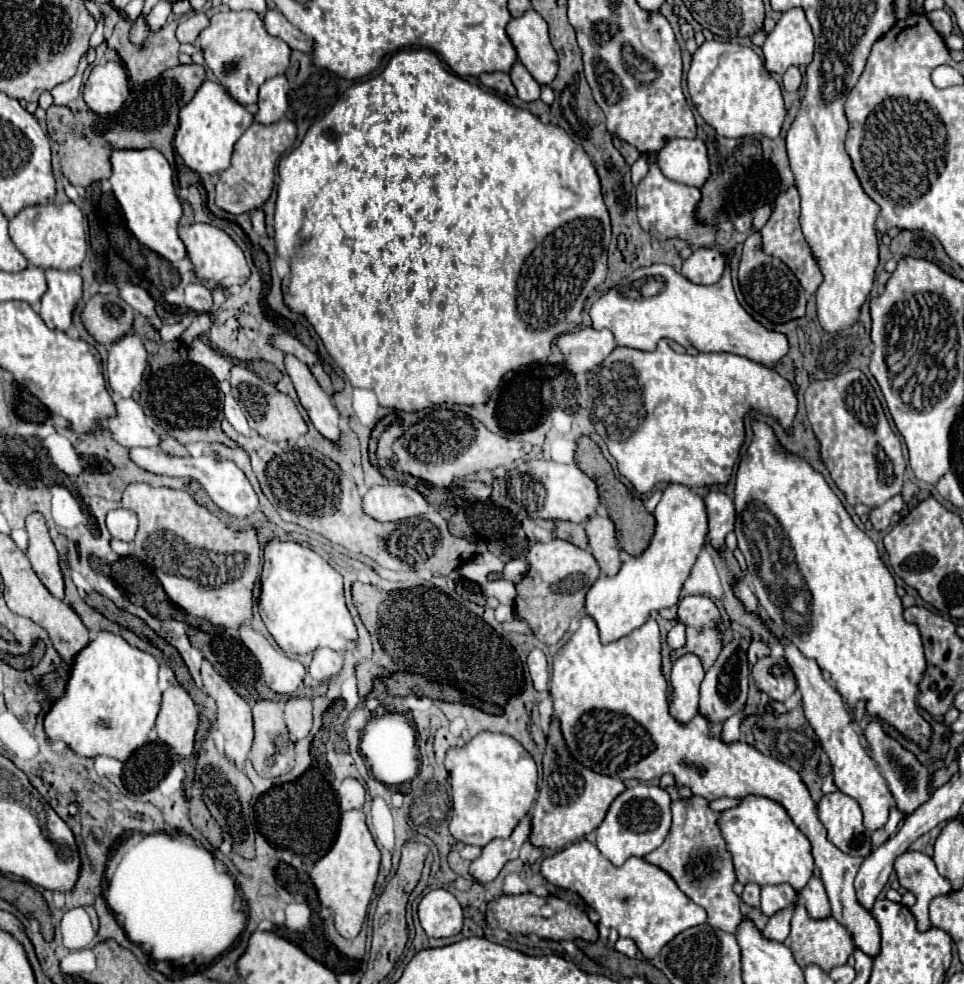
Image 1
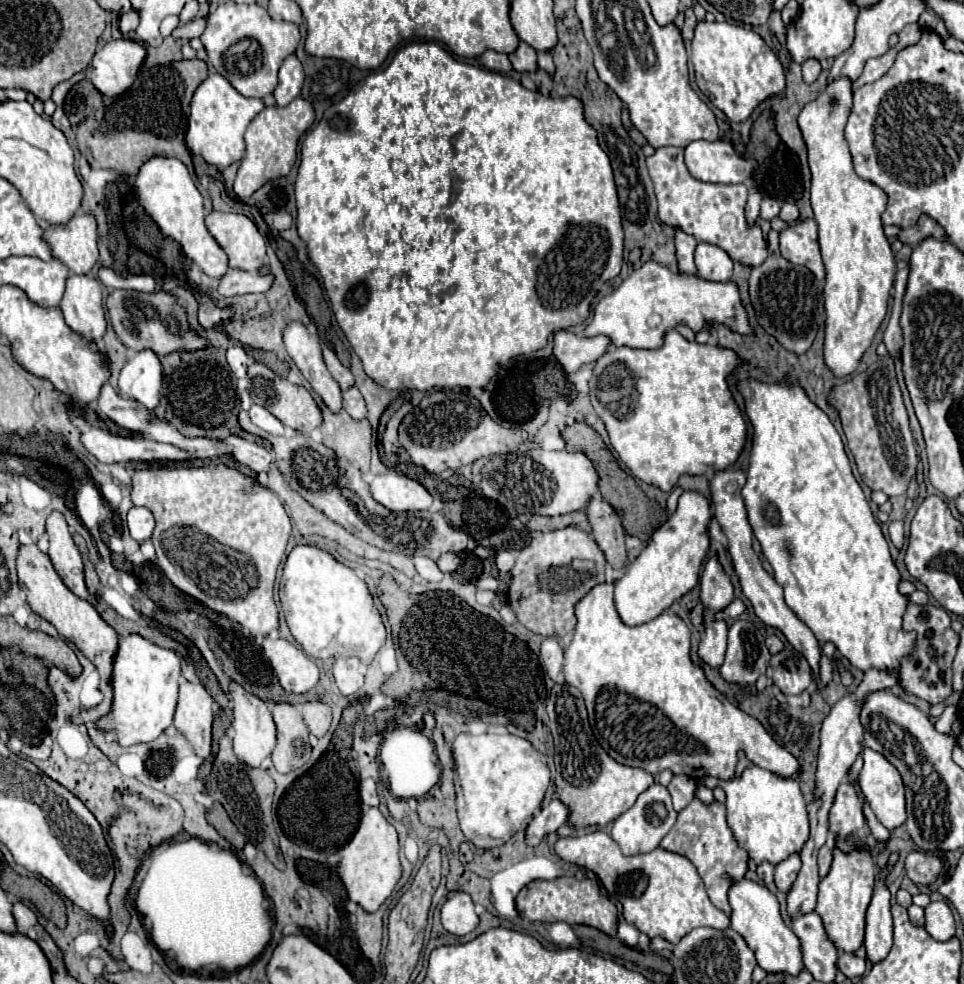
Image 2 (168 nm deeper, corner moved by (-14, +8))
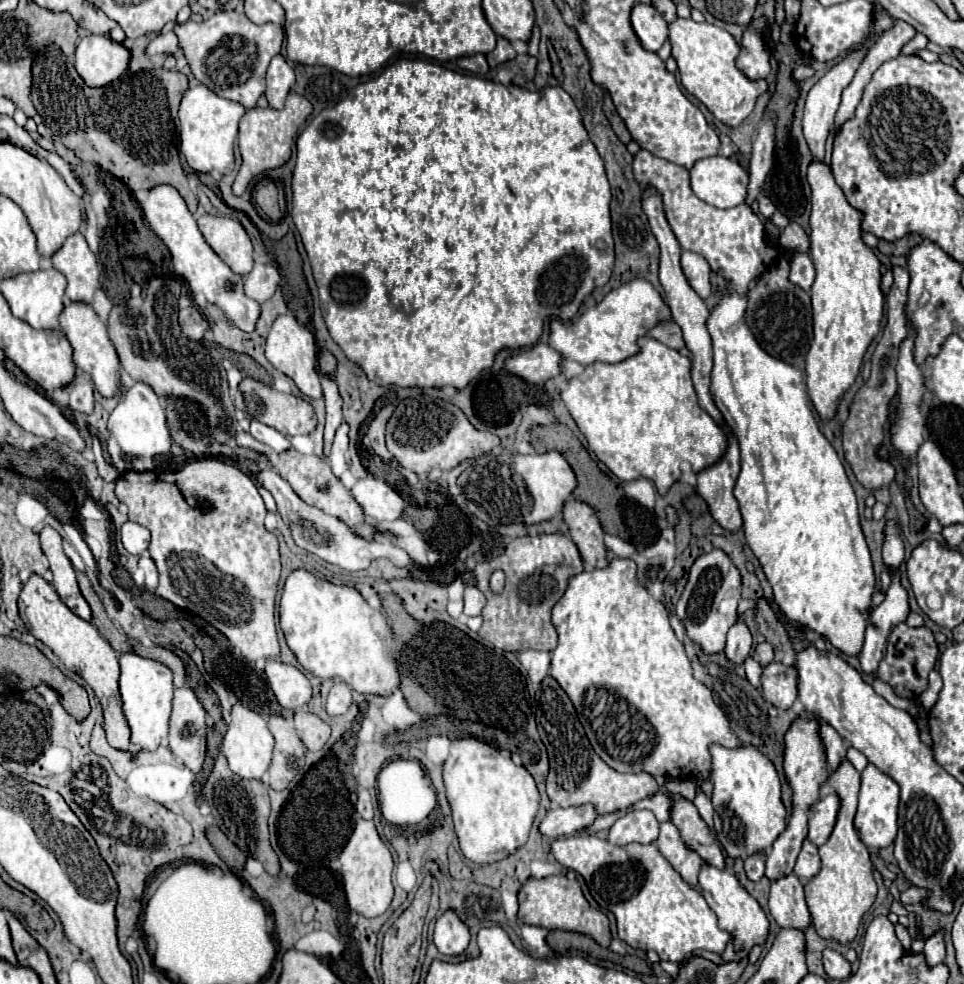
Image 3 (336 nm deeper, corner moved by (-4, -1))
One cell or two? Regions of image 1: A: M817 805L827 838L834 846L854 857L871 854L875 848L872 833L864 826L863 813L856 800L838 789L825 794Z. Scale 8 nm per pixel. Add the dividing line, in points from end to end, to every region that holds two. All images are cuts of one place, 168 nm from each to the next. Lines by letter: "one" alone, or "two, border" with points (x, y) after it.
A: one

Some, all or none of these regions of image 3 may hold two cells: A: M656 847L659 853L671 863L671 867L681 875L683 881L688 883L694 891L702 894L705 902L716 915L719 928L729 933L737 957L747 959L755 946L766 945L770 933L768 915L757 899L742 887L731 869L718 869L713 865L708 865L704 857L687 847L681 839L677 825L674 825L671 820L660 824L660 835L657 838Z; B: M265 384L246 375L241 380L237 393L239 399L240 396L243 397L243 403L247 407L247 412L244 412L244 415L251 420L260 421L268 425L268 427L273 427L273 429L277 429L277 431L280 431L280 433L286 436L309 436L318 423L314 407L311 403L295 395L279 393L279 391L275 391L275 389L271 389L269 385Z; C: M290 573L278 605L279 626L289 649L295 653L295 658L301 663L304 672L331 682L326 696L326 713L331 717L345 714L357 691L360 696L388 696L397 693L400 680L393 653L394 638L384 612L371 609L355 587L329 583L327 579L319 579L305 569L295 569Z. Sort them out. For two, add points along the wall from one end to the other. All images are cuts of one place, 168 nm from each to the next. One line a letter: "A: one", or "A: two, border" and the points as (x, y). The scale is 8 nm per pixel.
A: two, border (707, 864), (699, 871), (697, 876), (702, 893)
B: one
C: two, border (330, 681), (333, 678), (343, 680), (353, 693)

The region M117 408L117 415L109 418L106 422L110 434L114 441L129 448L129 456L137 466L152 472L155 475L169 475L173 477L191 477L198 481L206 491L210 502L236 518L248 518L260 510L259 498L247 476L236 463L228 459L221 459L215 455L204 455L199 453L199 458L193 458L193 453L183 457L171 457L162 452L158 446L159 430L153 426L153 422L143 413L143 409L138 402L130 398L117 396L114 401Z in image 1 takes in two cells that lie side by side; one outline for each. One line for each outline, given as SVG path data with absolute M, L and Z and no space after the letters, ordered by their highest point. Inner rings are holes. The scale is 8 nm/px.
M117 396L114 401L117 415L106 422L114 441L126 446L126 448L145 447L155 448L159 446L159 430L153 426L153 422L143 413L138 402L130 398Z
M134 447L129 450L129 456L137 466L152 472L155 475L169 475L173 477L191 477L198 481L206 491L210 502L236 518L248 518L260 510L259 498L247 476L236 463L228 459L221 459L215 455L199 453L199 458L193 458L193 453L183 457L171 457L162 452L158 447Z

